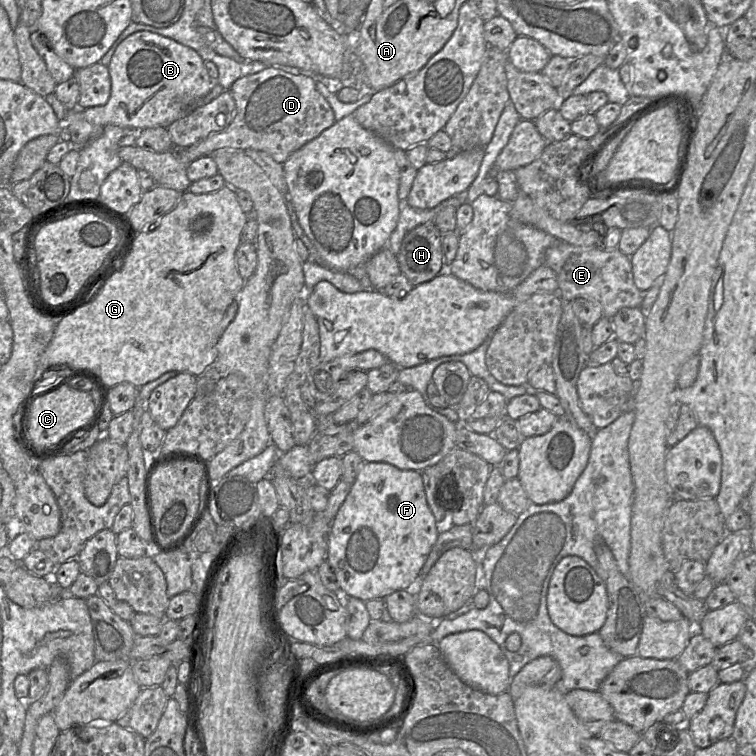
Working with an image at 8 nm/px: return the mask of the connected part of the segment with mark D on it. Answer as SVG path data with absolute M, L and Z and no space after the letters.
M267 66L262 71L243 75L229 90L236 104L236 115L232 123L192 146L174 147L171 150L185 165L226 148L264 151L283 164L292 153L336 122L334 112L318 92L315 80L285 72L276 66Z

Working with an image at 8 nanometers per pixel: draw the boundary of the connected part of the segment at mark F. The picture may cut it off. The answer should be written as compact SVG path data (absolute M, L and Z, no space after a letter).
M365 462L332 521L327 561L335 570L343 593L364 602L385 598L397 590L406 590L414 582L438 536L437 521L427 503L421 472L401 470L389 463Z

